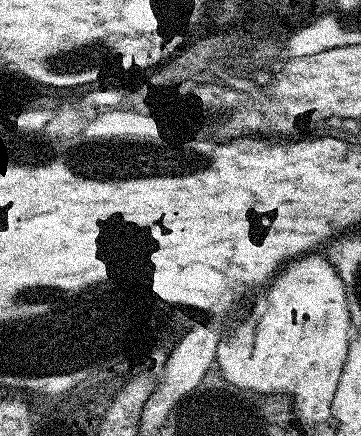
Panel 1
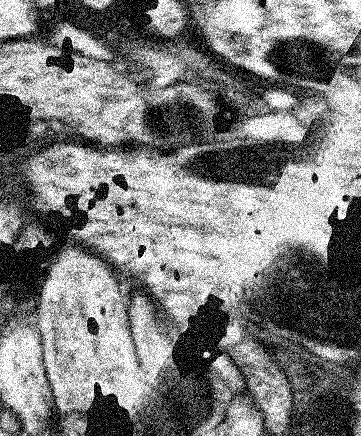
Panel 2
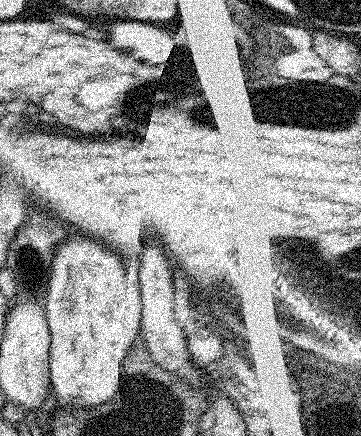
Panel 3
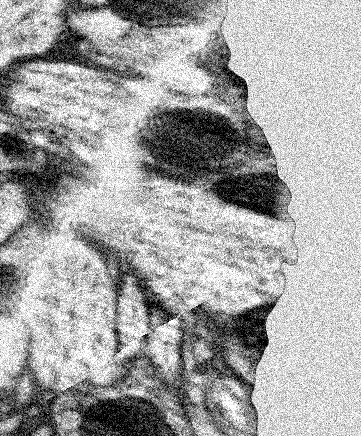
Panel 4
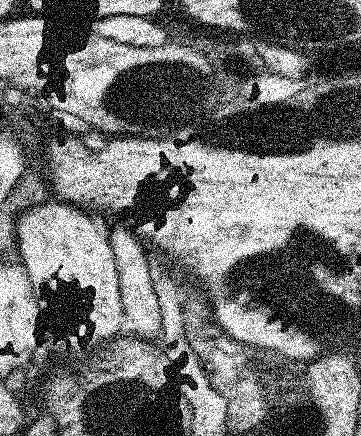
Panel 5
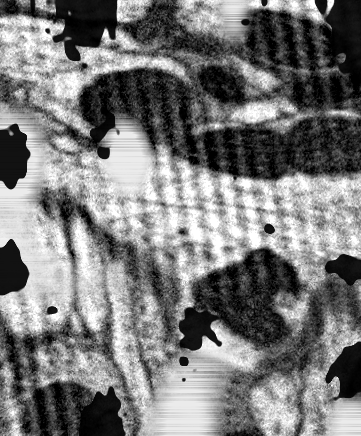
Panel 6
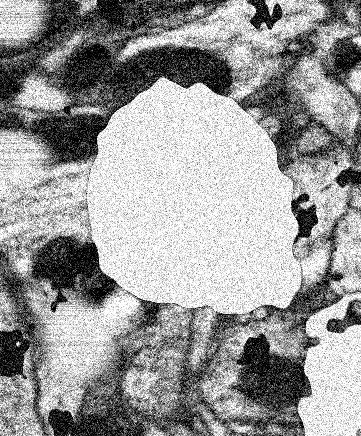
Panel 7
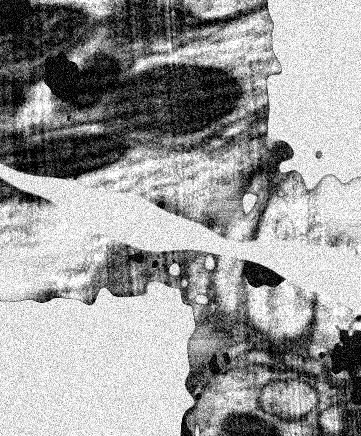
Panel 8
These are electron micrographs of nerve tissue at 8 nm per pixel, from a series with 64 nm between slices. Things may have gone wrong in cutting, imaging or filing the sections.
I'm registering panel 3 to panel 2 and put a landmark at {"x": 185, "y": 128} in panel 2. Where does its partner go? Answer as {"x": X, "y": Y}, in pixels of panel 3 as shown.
{"x": 177, "y": 76}

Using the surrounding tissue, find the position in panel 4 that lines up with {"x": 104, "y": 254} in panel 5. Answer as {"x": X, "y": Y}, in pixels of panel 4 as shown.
{"x": 108, "y": 286}

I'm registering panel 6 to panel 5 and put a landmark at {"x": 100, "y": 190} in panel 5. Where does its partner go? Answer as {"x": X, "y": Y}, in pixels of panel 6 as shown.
{"x": 66, "y": 192}

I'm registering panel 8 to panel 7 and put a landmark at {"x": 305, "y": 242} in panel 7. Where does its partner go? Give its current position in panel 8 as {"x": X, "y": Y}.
{"x": 291, "y": 300}

